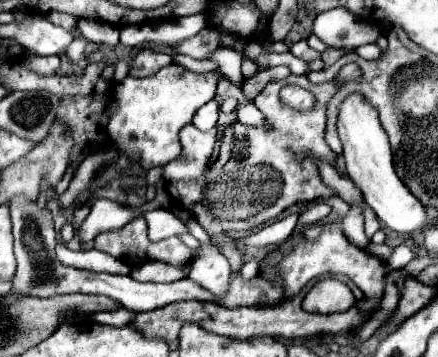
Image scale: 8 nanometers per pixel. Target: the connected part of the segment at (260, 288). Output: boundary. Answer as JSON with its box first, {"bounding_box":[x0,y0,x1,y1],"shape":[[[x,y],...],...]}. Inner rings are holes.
{"bounding_box":[220,274,282,308],"shape":[[[232,274],[230,292],[220,300],[220,304],[228,308],[260,306],[260,304],[272,306],[280,302],[282,302],[282,290],[278,286],[272,286],[268,280],[260,276],[252,280],[242,280],[238,274]]]}

